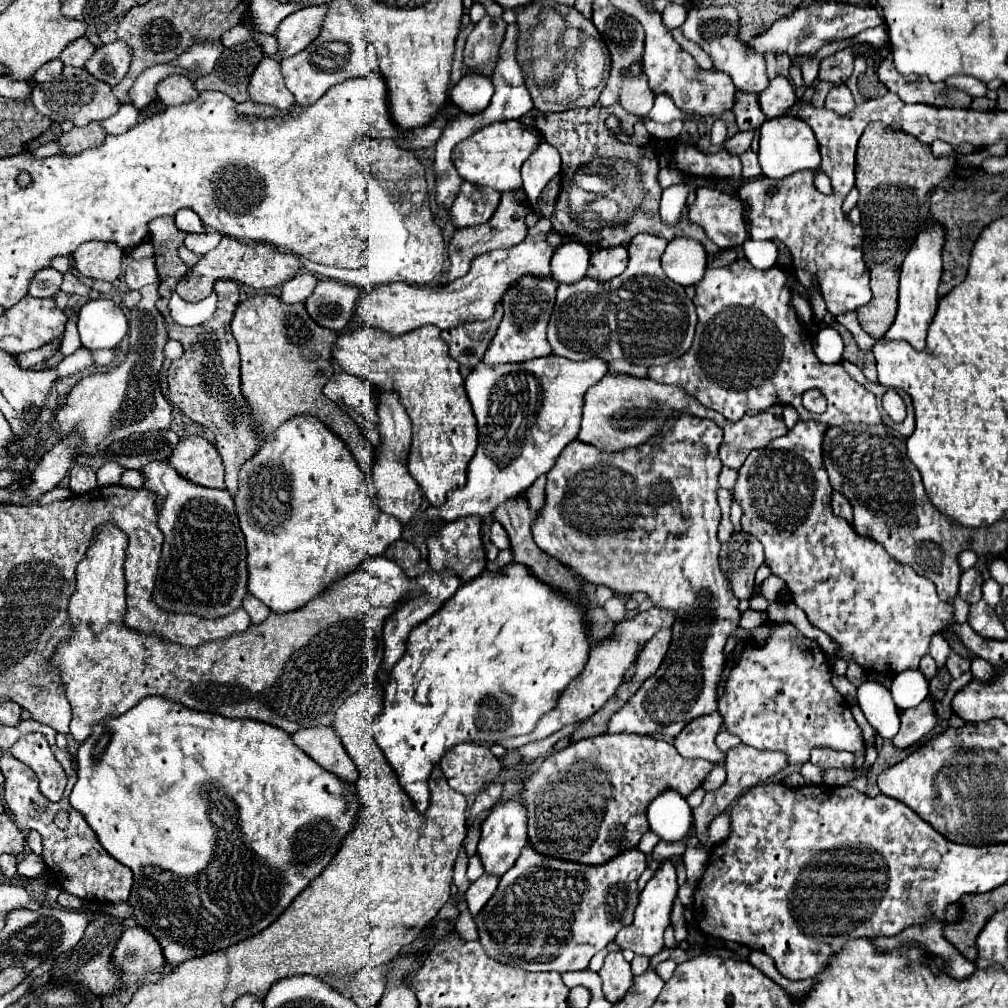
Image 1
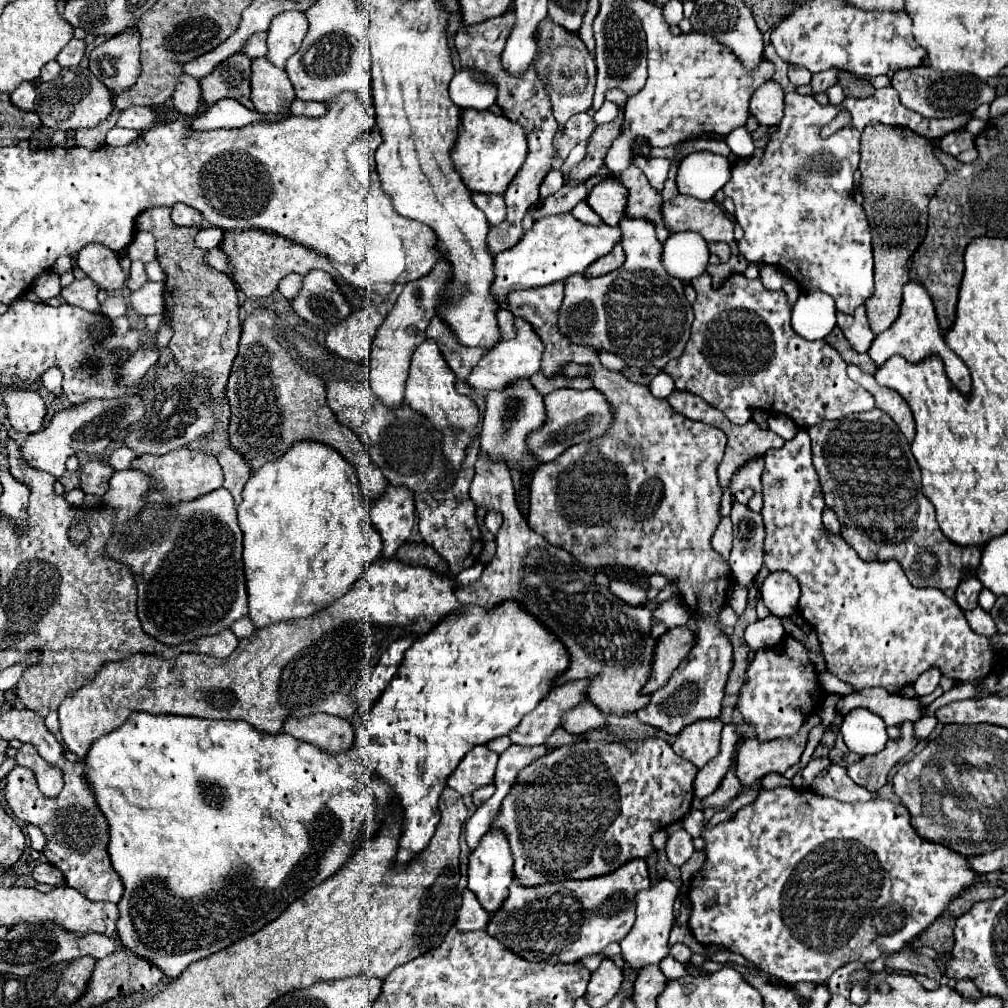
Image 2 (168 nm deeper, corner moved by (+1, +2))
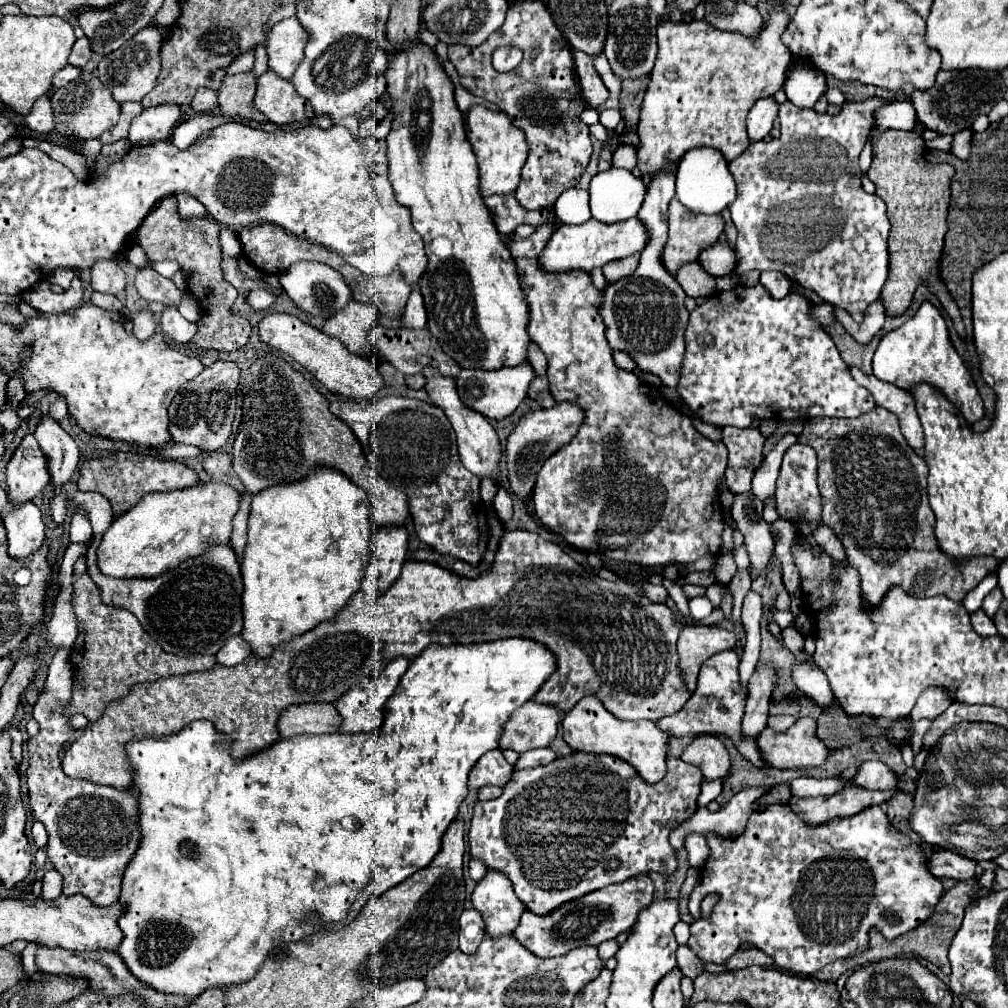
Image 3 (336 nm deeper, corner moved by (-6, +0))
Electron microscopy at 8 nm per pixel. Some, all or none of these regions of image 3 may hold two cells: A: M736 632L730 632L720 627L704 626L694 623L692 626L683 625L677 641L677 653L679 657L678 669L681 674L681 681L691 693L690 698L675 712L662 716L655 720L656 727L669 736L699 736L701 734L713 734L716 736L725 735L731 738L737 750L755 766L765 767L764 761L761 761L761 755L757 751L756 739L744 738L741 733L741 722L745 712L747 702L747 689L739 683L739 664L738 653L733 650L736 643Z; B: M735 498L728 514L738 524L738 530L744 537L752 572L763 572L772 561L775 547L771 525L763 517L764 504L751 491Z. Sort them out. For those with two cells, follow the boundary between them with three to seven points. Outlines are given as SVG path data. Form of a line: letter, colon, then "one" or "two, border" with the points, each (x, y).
A: two, border (732, 649), (717, 651), (699, 667), (696, 685), (691, 692)
B: one

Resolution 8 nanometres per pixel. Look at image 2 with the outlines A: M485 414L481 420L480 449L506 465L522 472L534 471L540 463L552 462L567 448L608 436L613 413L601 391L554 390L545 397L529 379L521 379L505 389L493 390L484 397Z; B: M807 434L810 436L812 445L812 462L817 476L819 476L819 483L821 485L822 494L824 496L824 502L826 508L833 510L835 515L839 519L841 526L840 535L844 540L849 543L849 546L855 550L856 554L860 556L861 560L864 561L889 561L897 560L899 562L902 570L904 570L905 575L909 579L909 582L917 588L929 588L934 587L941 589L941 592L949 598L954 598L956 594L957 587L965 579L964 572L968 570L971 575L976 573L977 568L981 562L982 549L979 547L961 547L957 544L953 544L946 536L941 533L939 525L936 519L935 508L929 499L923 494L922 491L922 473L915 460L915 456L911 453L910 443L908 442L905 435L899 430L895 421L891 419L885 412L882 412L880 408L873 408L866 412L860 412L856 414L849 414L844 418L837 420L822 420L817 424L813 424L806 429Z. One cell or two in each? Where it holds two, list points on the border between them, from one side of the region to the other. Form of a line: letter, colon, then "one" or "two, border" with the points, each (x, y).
A: two, border (544, 397), (544, 420), (525, 438), (528, 453), (539, 463)
B: one

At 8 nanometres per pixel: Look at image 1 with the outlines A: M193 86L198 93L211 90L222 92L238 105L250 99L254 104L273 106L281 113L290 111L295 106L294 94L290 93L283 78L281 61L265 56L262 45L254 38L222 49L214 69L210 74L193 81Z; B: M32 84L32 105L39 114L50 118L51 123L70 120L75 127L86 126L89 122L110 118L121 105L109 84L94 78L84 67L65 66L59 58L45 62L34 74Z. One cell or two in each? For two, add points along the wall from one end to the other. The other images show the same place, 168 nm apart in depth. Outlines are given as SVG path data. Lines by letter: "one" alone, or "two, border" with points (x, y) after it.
A: two, border (265, 57), (253, 69), (249, 78), (246, 88), (249, 98)
B: two, border (64, 64), (56, 77), (33, 84)

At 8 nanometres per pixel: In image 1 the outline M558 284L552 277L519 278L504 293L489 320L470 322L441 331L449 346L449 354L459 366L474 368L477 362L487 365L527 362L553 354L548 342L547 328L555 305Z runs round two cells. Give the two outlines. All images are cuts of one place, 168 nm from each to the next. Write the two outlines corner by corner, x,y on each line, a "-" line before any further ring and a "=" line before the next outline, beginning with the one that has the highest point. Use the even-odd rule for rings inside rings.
552,277
519,278
509,287
501,300
503,317
483,354
487,365
527,362
553,354
548,342
547,328
555,305
558,284
=
499,304
489,320
470,322
441,331
441,338
447,342
453,360
459,366
474,368
482,360
502,317
503,307

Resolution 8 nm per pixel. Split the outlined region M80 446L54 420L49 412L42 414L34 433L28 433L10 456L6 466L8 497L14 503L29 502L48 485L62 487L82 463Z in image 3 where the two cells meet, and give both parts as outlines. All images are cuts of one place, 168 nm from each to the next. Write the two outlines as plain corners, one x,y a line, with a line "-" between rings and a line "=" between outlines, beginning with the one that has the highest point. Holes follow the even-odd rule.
49,412
42,414
42,418
38,420
34,437
49,458
51,483
62,487
82,463
80,446
63,430
59,421
50,416
=
28,433
6,466
8,497
14,503
29,502
51,483
49,458
34,433

